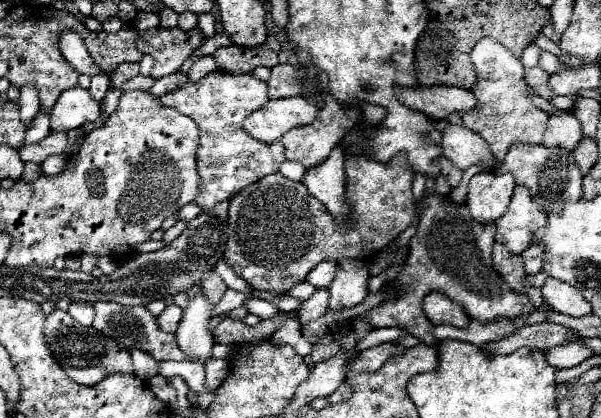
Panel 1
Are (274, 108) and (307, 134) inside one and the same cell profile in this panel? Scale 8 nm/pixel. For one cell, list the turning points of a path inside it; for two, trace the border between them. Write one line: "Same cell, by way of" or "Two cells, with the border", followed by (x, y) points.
Two cells, with the border (280, 142), (281, 137), (291, 129), (313, 123), (320, 111), (320, 105)

